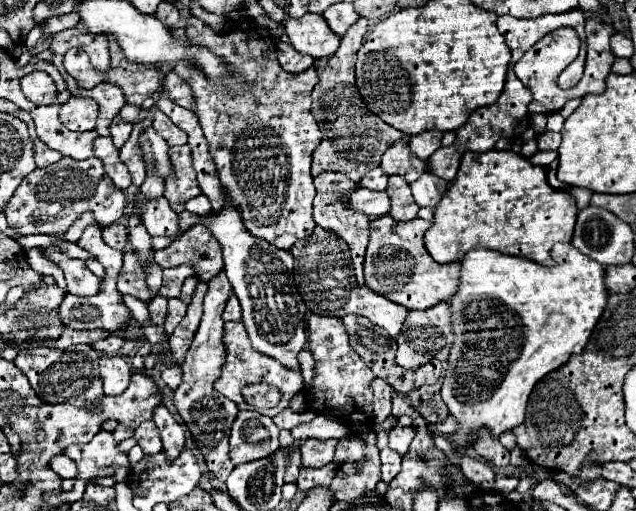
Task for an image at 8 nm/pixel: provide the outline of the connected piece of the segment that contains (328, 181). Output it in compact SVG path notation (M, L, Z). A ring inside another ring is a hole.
M321 172L315 178L315 188L317 188L317 196L315 196L315 204L313 204L315 222L321 228L339 234L349 244L357 282L365 284L365 280L363 280L363 260L365 260L365 248L367 248L367 242L369 242L369 222L371 220L367 216L363 216L363 212L351 212L351 208L347 208L347 204L343 204L343 200L337 198L337 196L345 196L347 192L355 192L357 184L353 180L347 180L347 176L339 174L339 172Z

